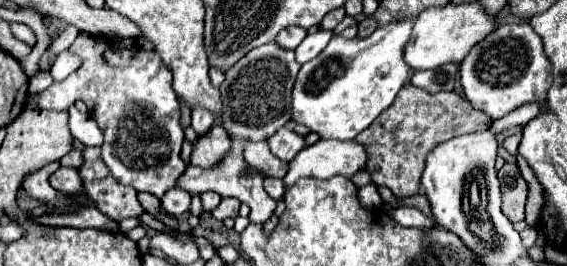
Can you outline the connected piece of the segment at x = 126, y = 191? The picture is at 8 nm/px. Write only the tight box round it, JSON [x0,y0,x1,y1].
[80,148,144,222]

